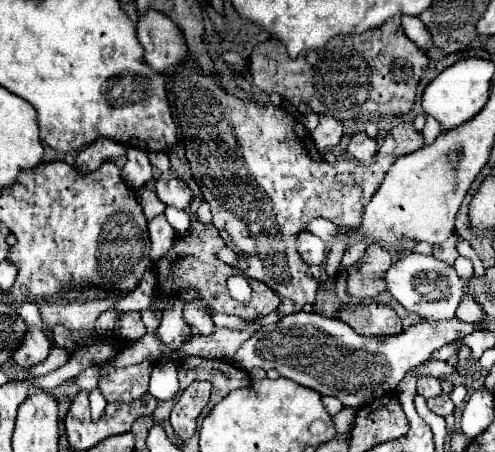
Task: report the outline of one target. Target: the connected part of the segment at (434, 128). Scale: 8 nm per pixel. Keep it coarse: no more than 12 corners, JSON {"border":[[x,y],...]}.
{"border":[[427,118],[423,128],[425,146],[435,142],[441,134],[439,122],[435,118]]}

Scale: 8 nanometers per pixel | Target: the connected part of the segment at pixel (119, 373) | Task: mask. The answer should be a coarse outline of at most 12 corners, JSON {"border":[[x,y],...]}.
{"border":[[151,360],[127,368],[101,362],[107,402],[133,402],[149,390]]}

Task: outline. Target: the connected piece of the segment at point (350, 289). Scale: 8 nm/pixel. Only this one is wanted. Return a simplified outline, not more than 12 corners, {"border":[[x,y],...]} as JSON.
{"border":[[371,244],[347,270],[347,294],[359,300],[387,290],[389,252]]}

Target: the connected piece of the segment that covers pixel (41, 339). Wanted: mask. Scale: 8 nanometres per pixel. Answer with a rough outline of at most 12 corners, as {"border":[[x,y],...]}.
{"border":[[29,328],[13,360],[31,368],[47,358],[51,340],[41,328]]}

